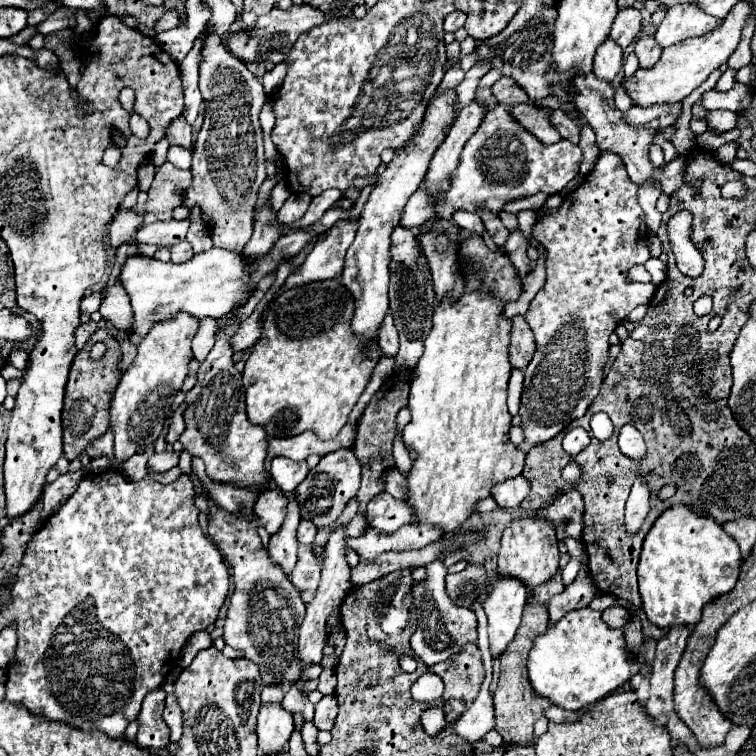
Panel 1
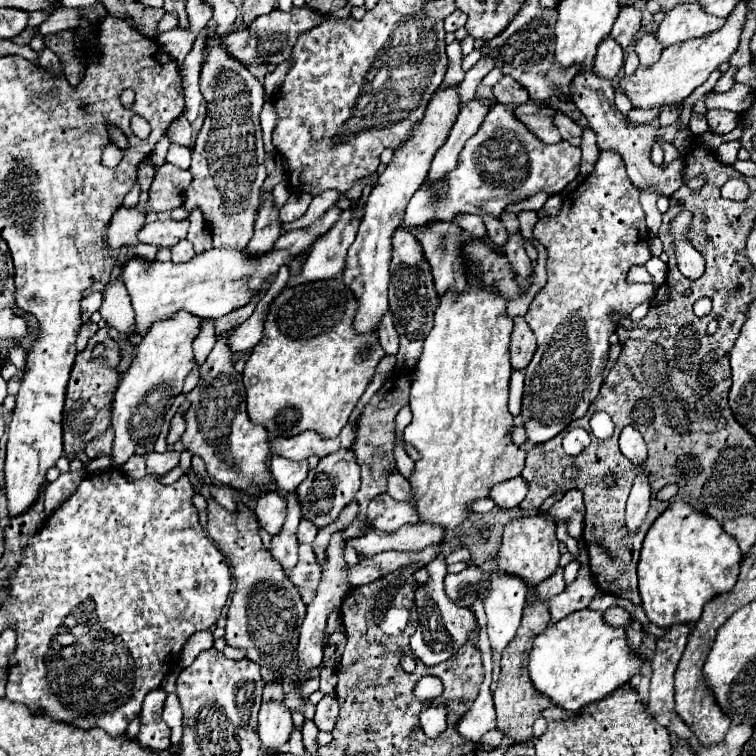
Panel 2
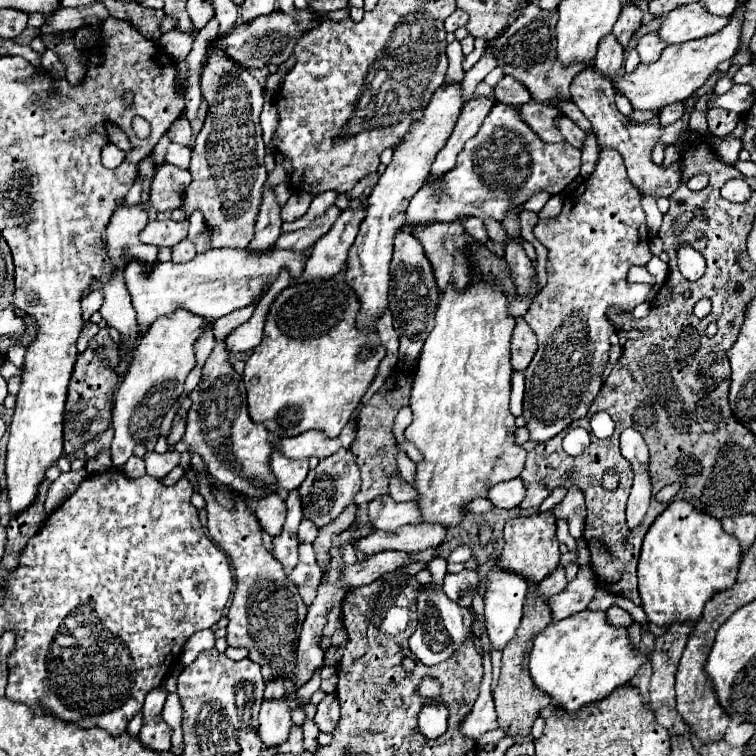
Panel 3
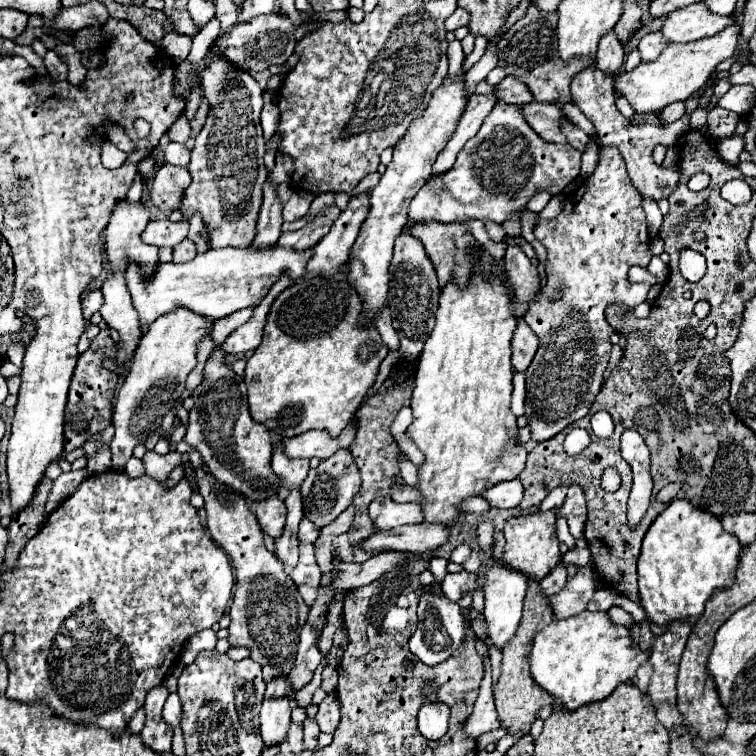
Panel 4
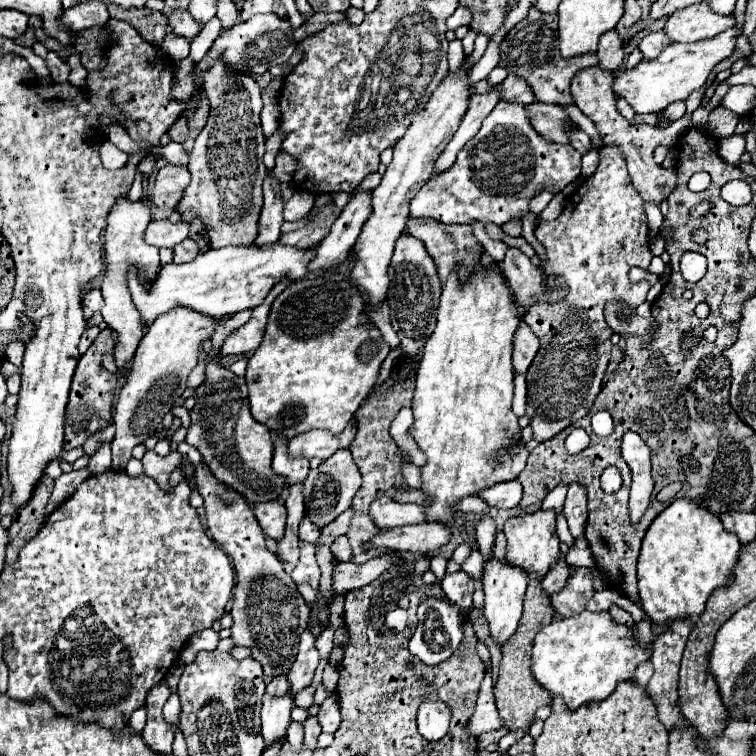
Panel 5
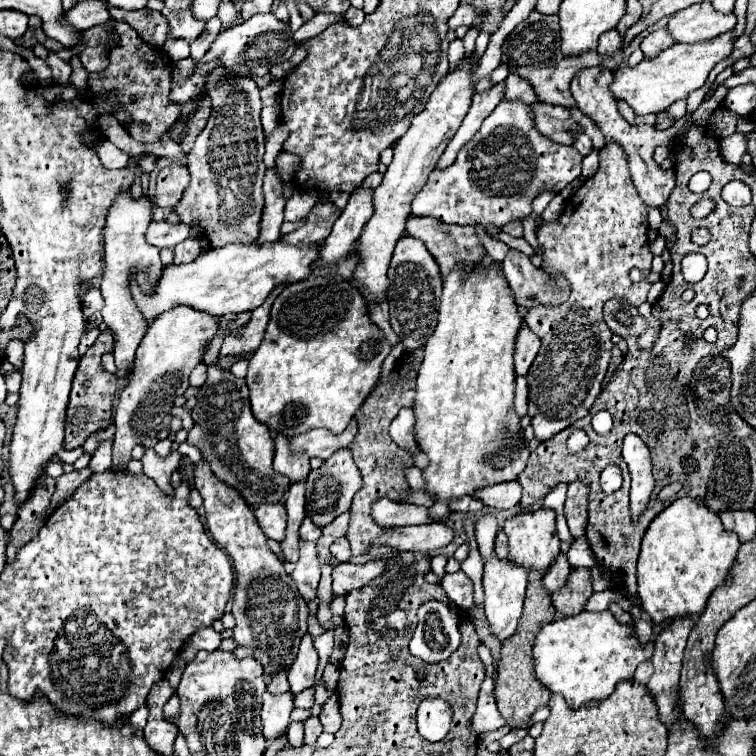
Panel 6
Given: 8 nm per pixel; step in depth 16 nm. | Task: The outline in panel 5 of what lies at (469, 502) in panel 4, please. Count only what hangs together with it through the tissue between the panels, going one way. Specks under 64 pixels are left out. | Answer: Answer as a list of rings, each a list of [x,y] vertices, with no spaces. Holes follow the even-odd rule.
[[[476,496],[466,497],[459,503],[454,504],[453,507],[456,511],[463,513],[481,513],[489,508],[489,506],[481,498]]]

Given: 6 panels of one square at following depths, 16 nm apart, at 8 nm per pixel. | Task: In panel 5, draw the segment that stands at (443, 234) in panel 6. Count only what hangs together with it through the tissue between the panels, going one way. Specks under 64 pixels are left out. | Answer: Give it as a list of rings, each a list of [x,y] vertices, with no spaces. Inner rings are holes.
[[[408,220],[406,222],[406,232],[418,240],[424,242],[426,250],[430,252],[430,256],[434,258],[436,266],[438,266],[438,274],[440,280],[446,282],[448,274],[456,268],[460,281],[465,282],[466,278],[474,270],[477,263],[480,262],[480,256],[484,254],[482,244],[476,240],[474,232],[470,226],[460,226],[460,224],[440,224],[438,220]]]

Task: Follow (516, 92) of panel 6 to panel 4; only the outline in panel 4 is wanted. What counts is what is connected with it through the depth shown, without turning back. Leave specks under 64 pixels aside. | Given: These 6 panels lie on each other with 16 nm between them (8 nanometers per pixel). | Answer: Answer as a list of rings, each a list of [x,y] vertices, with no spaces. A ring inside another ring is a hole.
[[[506,76],[498,84],[498,96],[502,102],[508,102],[508,104],[528,104],[534,100],[530,88],[522,80],[516,80],[514,76]]]

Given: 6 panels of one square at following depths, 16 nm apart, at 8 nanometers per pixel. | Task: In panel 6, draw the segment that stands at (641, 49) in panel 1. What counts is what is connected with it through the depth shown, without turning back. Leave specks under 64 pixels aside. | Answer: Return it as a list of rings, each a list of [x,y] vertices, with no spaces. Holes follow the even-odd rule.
[[[660,28],[660,30],[652,32],[652,34],[648,34],[648,36],[642,40],[640,48],[644,50],[646,56],[658,56],[658,52],[670,48],[672,44],[676,44],[676,42],[674,42],[674,38],[668,34],[668,28]]]

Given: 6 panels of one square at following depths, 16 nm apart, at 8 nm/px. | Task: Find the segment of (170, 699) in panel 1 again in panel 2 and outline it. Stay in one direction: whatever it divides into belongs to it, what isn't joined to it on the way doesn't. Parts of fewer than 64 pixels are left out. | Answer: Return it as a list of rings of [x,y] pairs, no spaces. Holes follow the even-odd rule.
[[[169,693],[164,703],[162,719],[171,729],[171,743],[177,748],[183,735],[182,728],[183,711],[175,693]]]

